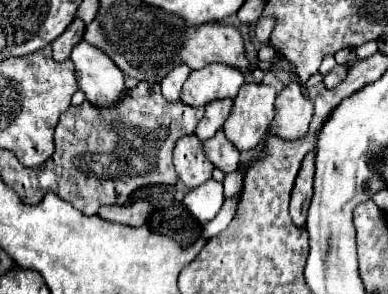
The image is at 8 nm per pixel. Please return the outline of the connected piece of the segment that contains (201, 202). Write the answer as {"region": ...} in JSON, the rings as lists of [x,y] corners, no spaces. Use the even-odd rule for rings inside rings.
{"region":[[[209,179],[205,185],[189,191],[183,199],[183,205],[195,215],[195,219],[199,223],[211,221],[219,207],[221,207],[221,183],[217,183],[215,179]]]}

